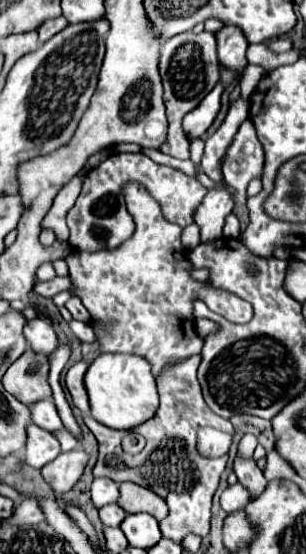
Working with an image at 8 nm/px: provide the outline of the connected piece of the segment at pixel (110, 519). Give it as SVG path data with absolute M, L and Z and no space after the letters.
M111 503L111 505L105 505L105 507L99 509L99 517L101 517L103 525L119 527L123 523L123 519L127 517L127 513L117 503Z

